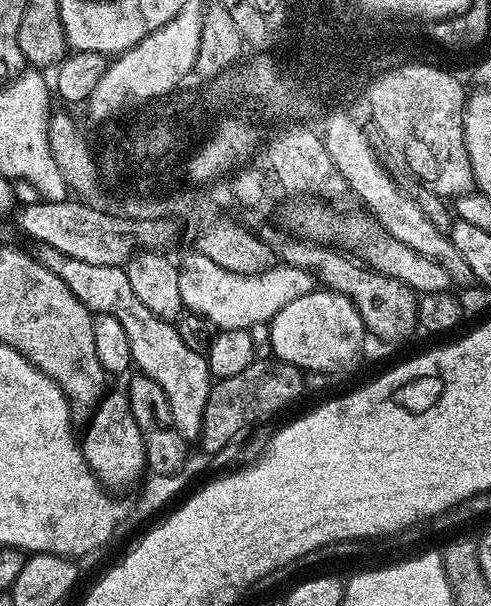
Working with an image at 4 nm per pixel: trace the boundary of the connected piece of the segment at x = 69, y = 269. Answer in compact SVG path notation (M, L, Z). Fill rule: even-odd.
M45 247L43 252L44 267L58 274L58 278L62 278L66 286L70 286L74 298L81 300L89 313L92 311L92 314L113 316L118 318L118 322L122 322L126 338L130 338L133 365L143 375L154 378L162 386L170 402L173 424L185 440L195 441L202 430L206 398L214 383L212 371L208 368L207 355L190 350L190 346L182 342L179 327L175 323L158 318L149 308L142 306L130 287L130 278L123 267L90 265L50 247Z

